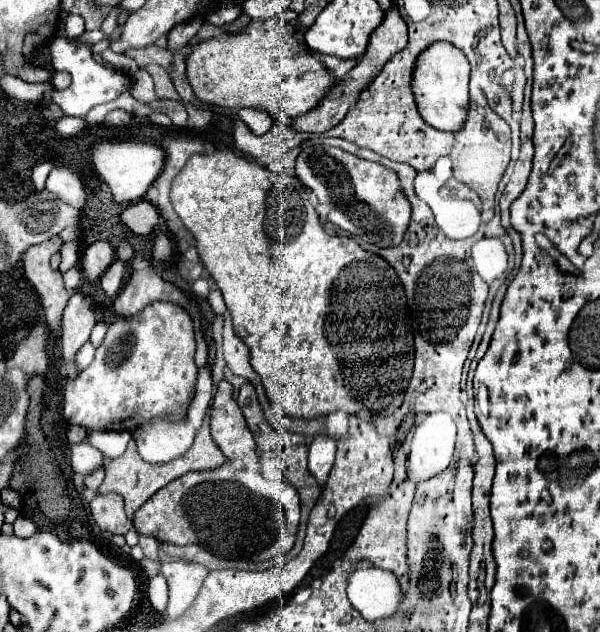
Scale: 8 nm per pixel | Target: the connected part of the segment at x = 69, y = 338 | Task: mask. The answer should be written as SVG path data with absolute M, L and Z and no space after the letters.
M72 292L62 312L62 358L68 380L74 380L80 374L80 370L74 364L74 356L88 342L94 324L98 324L98 320L84 294Z

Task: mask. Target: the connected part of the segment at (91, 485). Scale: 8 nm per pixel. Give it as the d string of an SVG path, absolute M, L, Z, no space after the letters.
M96 468L94 472L90 472L90 474L86 476L86 488L92 490L92 492L98 492L102 480L104 480L104 468Z

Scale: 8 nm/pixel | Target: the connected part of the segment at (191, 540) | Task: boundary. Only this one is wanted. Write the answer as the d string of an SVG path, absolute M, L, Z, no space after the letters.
M226 380L218 382L218 392L214 396L210 416L212 416L212 440L214 444L224 452L226 464L214 470L200 470L200 472L188 472L172 484L168 484L164 490L160 490L144 508L136 510L134 516L134 528L138 534L154 536L160 542L170 542L176 546L184 544L200 544L208 548L208 552L222 556L222 558L246 558L246 560L270 560L280 554L286 554L296 540L298 520L300 520L300 502L298 492L288 484L286 480L268 480L262 476L260 470L260 456L256 442L252 438L250 428L246 426L246 420L232 396L232 386Z

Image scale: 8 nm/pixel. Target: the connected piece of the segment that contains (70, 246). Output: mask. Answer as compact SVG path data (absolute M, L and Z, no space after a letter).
M76 242L64 243L60 249L60 254L61 262L59 270L61 273L64 273L70 270L70 268L78 262L78 258L80 258L80 256L78 256L78 244L76 244Z

